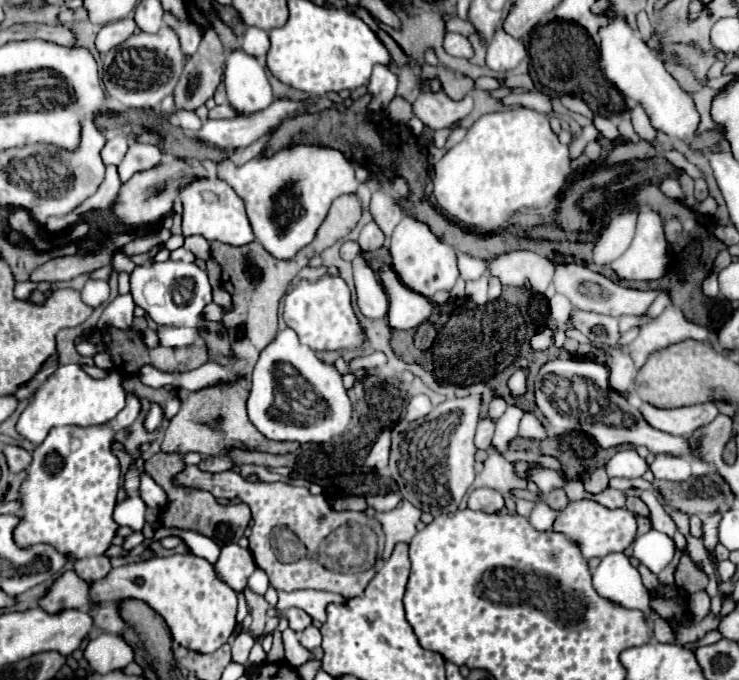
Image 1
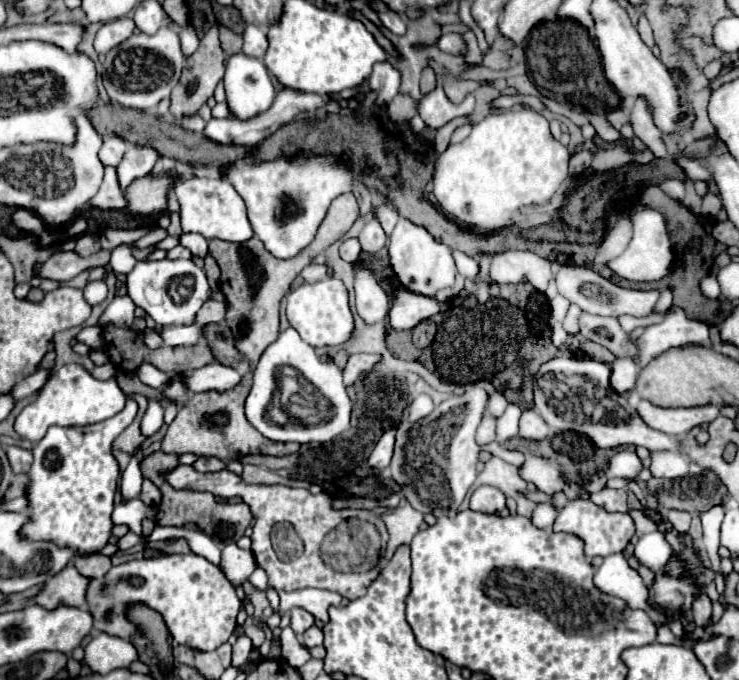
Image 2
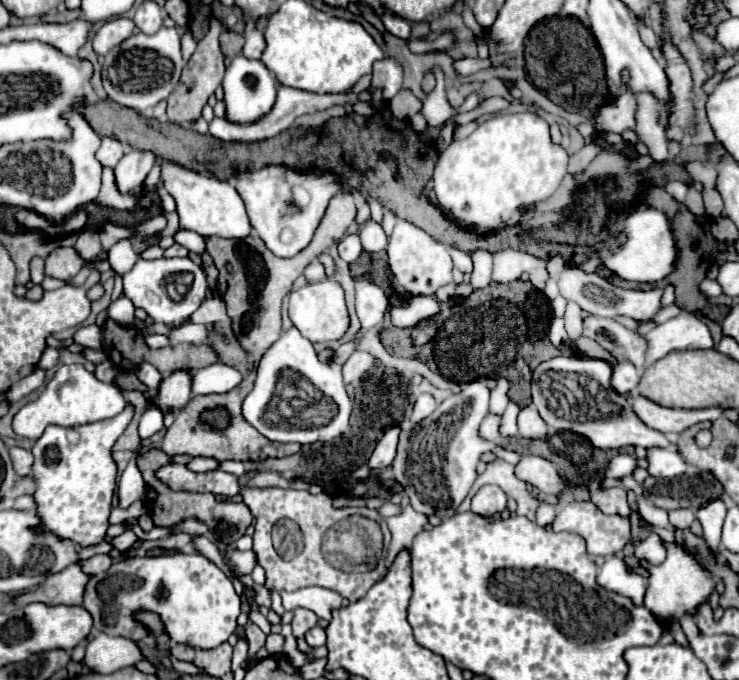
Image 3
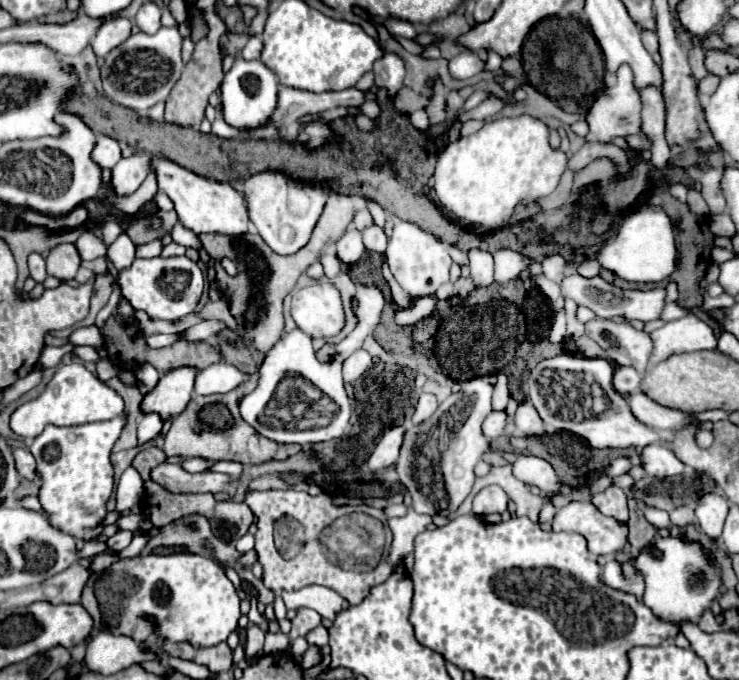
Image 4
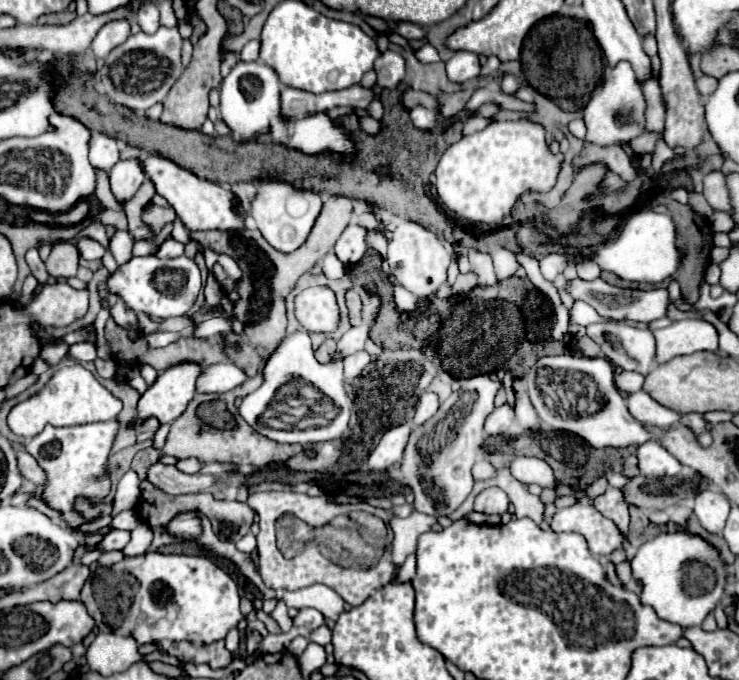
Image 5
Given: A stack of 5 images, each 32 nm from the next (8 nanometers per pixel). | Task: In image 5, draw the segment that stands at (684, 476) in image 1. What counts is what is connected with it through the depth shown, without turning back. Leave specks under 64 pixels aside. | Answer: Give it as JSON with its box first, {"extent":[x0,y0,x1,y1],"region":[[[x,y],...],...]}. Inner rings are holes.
{"extent":[638,440,682,479],"region":[[[658,440],[638,448],[638,467],[643,476],[658,479],[674,476],[682,469],[681,463]]]}

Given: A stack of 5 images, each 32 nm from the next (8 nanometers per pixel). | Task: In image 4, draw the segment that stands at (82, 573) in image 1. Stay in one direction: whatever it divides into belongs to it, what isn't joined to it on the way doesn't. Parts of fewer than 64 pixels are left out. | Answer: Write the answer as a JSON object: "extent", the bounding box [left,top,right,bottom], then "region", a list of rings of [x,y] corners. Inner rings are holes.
{"extent":[92,554,118,572],"region":[[[98,554],[94,560],[92,560],[92,570],[94,572],[104,572],[106,568],[110,568],[110,564],[114,564],[118,560],[118,556],[112,556],[112,554]]]}

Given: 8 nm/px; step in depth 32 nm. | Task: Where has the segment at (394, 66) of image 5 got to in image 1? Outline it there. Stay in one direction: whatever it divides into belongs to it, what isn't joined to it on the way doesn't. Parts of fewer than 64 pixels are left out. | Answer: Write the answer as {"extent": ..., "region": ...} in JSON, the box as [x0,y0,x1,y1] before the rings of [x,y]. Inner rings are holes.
{"extent":[368,64,398,112],"region":[[[378,64],[372,72],[370,84],[368,84],[368,94],[372,96],[372,100],[368,102],[368,112],[376,112],[388,106],[388,102],[394,98],[398,86],[398,78],[396,74],[388,68]]]}

